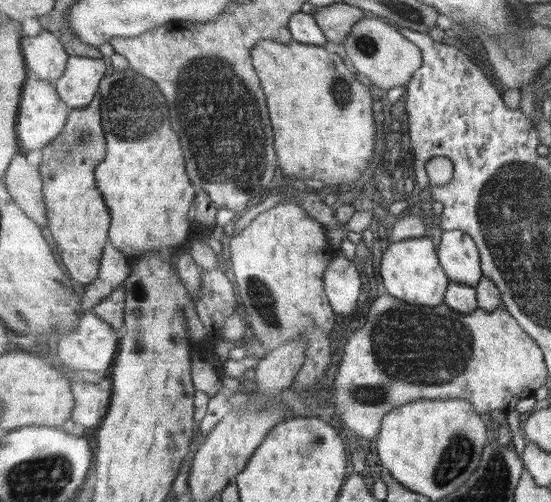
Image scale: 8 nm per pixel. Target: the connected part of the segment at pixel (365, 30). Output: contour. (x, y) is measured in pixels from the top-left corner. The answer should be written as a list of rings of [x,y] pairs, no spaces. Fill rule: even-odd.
[[[366,16],[352,25],[342,43],[346,57],[350,59],[356,73],[361,73],[384,92],[392,87],[406,85],[413,71],[421,64],[420,50],[395,26],[380,18]]]

